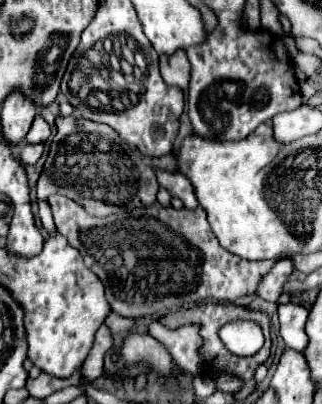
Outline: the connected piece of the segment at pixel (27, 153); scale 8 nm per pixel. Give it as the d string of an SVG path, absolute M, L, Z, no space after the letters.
M25 144L21 147L21 151L19 151L19 157L21 157L21 161L25 161L25 163L35 163L39 157L41 157L41 153L43 153L44 147L42 144Z

